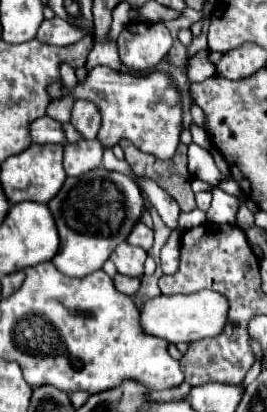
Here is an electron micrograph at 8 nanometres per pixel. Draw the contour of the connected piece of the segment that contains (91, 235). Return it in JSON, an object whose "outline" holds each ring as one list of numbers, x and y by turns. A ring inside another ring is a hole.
{"outline":[[97,168,83,176,67,178,59,194,51,198,47,206,55,218,61,240,59,252,51,262,65,276,83,278,97,272,109,258,111,250,127,238,133,224,141,218,143,198,139,186,131,178]]}

